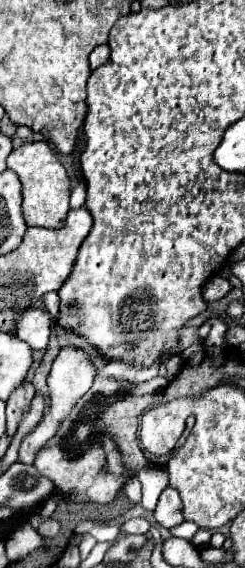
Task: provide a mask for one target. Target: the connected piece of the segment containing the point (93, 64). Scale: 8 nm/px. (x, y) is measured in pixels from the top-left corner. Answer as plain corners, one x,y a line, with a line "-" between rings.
98,45
98,47
90,53
90,69
96,69
96,67
104,65
104,63
108,61
108,53
110,53
108,45

